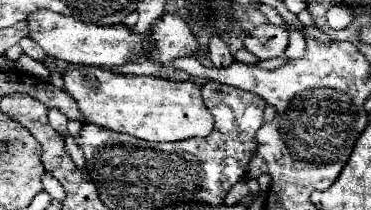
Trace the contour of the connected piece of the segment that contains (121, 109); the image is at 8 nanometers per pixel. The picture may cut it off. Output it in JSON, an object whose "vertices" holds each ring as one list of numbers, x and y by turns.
{"vertices":[[91,66,67,68,61,78,63,90,75,98,81,114,91,124,151,142,177,142,207,136,213,130,213,116,201,100,199,86,191,80,171,82,153,76,115,74]]}

